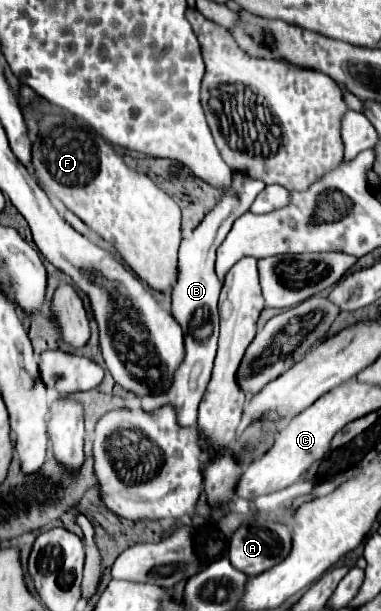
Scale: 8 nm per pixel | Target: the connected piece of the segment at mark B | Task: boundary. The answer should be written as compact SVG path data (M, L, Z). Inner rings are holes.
M232 172L232 188L222 190L216 206L204 216L200 226L192 232L190 238L184 238L178 250L178 276L172 290L172 316L180 322L184 330L184 346L186 346L186 358L184 366L176 372L176 382L172 384L172 390L168 394L160 396L148 396L142 398L142 410L158 410L162 406L172 406L176 410L176 420L180 426L194 426L196 414L198 414L198 402L210 382L212 374L212 362L216 356L216 342L218 342L218 294L220 294L220 282L214 272L216 262L216 248L226 238L228 230L232 228L232 222L248 212L254 198L264 190L264 182L250 178L242 172Z

